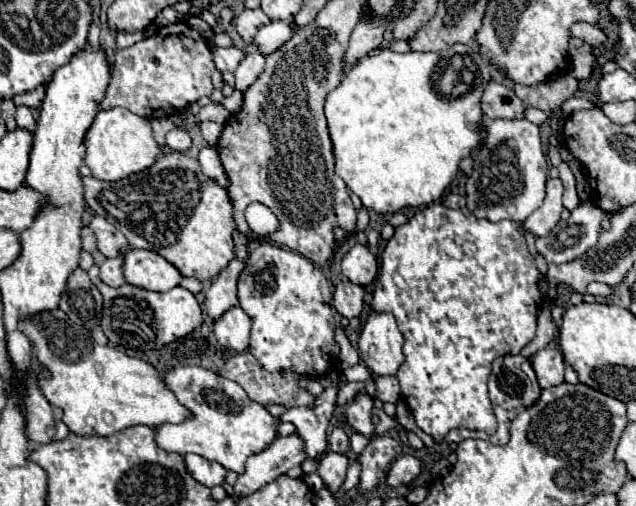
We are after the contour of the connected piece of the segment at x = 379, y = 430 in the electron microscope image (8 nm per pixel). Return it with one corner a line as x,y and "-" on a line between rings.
376,401
376,411
378,411
378,417
380,417
380,423
378,423
376,429
374,429
376,435
384,435
390,427
396,427
396,421
394,421
392,417
388,417
388,415
382,411
382,407
380,407
378,401

